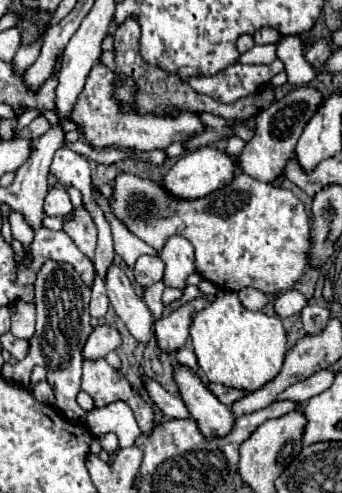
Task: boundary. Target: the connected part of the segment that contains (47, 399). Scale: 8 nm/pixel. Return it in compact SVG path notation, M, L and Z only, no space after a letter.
M46 380L31 386L31 392L38 402L43 404L54 404L55 402L54 392Z

